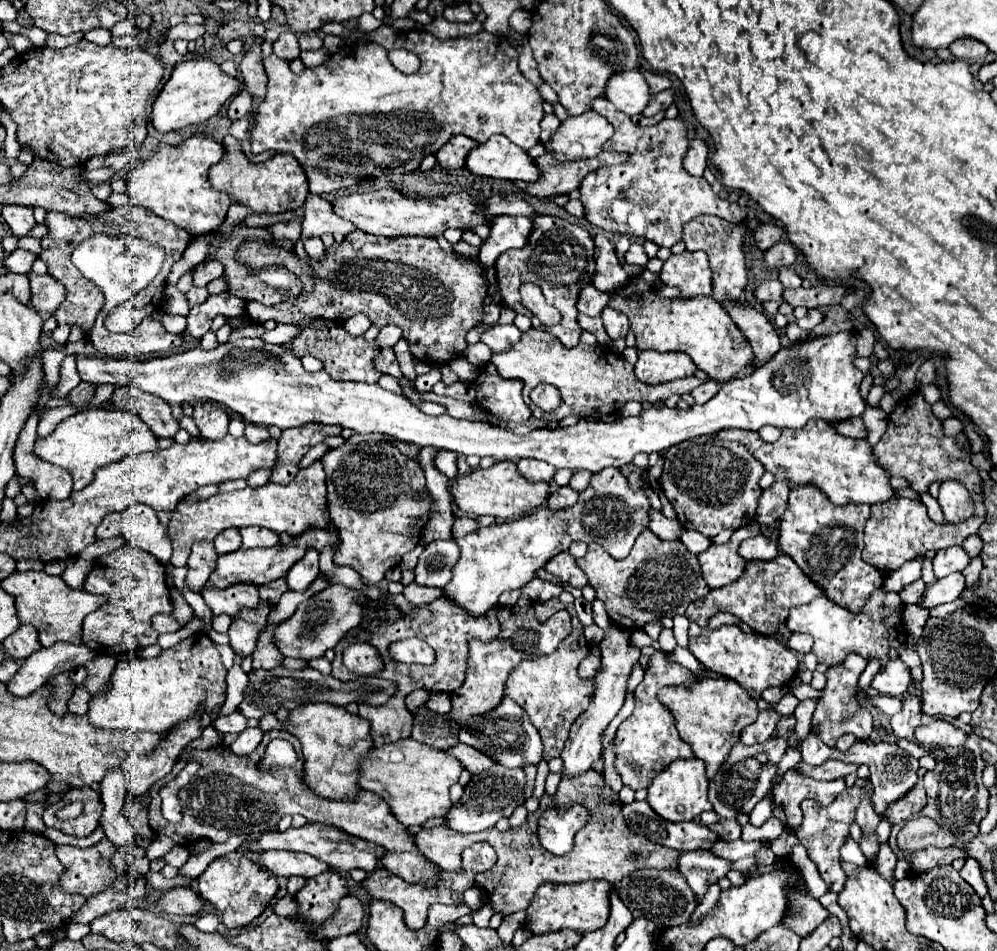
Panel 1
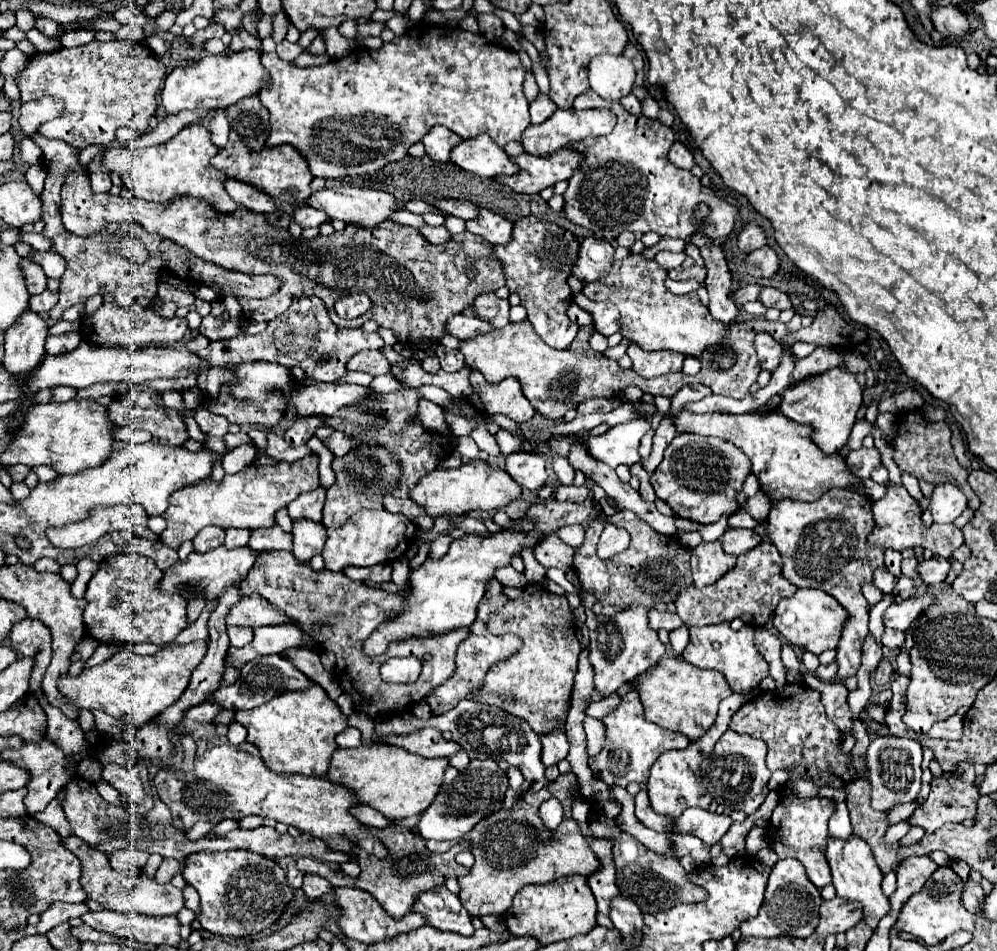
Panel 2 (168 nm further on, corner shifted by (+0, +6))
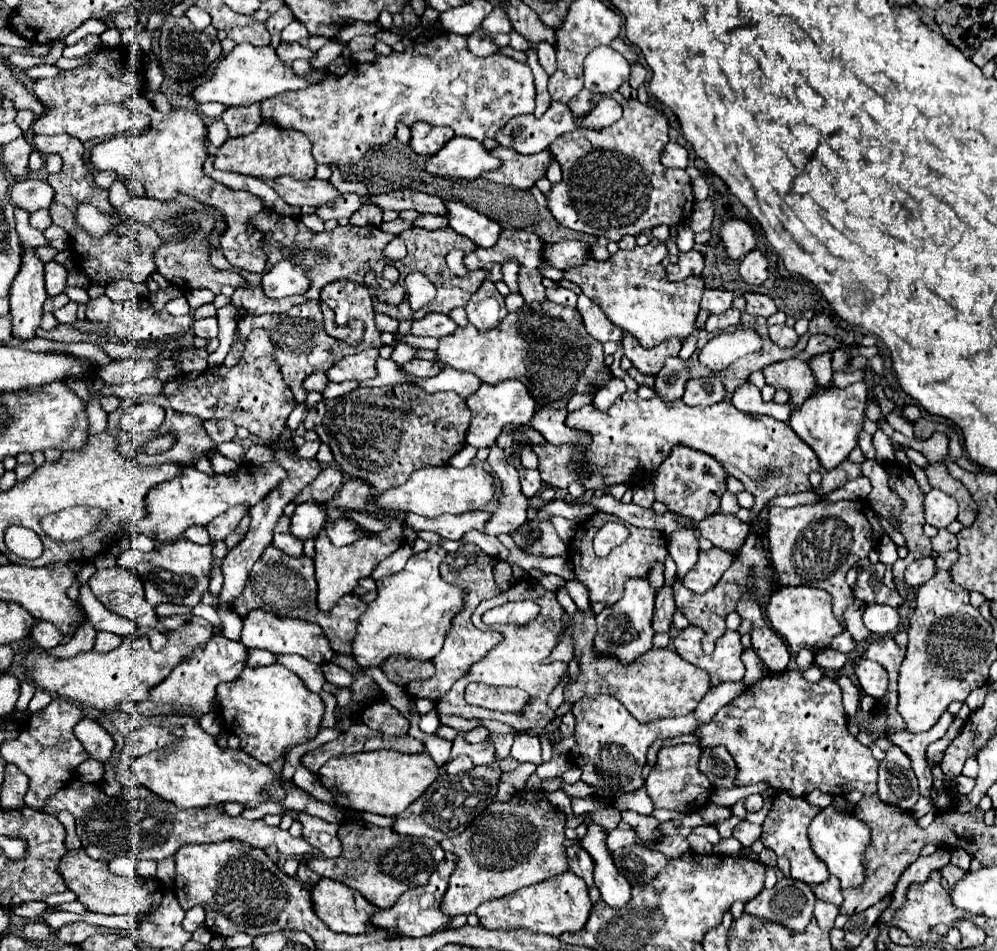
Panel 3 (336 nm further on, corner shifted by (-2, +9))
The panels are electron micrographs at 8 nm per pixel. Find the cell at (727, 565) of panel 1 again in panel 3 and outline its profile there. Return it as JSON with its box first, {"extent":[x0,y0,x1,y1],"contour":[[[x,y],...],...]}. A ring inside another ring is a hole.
{"extent":[682,547,734,593],"contour":[[[712,547],[710,551],[700,551],[696,565],[686,573],[682,581],[694,593],[704,593],[718,583],[718,579],[724,575],[724,571],[730,567],[732,561],[734,555],[718,547]]]}

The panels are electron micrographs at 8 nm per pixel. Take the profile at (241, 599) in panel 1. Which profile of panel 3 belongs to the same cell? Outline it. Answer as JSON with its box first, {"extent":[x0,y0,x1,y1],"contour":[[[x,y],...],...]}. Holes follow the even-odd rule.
{"extent":[242,611,334,663],"contour":[[[250,611],[244,619],[242,619],[244,627],[242,627],[242,643],[246,647],[260,647],[260,649],[268,649],[272,653],[278,655],[302,655],[304,659],[312,661],[312,663],[328,663],[334,657],[334,651],[330,649],[326,637],[322,637],[322,629],[316,623],[308,623],[302,619],[280,619],[268,611]]]}

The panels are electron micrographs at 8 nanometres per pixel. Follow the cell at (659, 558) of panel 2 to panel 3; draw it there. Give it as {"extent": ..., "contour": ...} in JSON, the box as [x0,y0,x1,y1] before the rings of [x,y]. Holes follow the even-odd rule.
{"extent":[568,511,668,613],"contour":[[[602,511],[594,513],[590,519],[586,519],[584,523],[578,525],[576,537],[568,543],[568,557],[574,563],[574,573],[576,573],[578,581],[584,583],[590,591],[590,603],[592,603],[594,613],[600,613],[604,607],[614,605],[622,597],[626,579],[648,577],[652,563],[664,563],[664,559],[668,557],[664,535],[660,535],[660,531],[654,531],[654,529],[638,529],[638,527],[628,527],[630,529],[628,539],[622,545],[618,545],[616,549],[612,549],[608,557],[604,557],[604,559],[596,557],[594,549],[592,549],[592,539],[594,539],[596,531],[610,519],[612,517]]]}

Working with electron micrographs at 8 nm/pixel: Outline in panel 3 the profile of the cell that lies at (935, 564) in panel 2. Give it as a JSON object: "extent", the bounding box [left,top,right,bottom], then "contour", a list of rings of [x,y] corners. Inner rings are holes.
{"extent":[906,557,936,587],"contour":[[[930,557],[924,559],[916,559],[908,569],[906,569],[906,583],[912,587],[920,587],[924,581],[932,579],[932,575],[936,575],[936,561]]]}

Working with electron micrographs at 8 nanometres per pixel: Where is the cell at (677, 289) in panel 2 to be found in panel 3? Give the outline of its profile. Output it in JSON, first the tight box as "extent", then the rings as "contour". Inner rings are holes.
{"extent":[702,289,738,313],"contour":[[[704,289],[702,297],[702,307],[708,309],[710,313],[724,313],[728,307],[732,307],[732,301],[738,297],[734,291],[726,289]]]}

